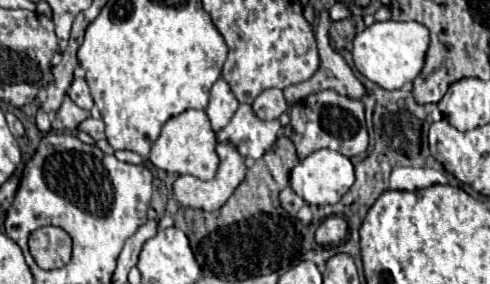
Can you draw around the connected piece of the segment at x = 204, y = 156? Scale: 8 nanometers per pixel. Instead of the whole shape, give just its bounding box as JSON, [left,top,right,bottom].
[149,109,219,179]

